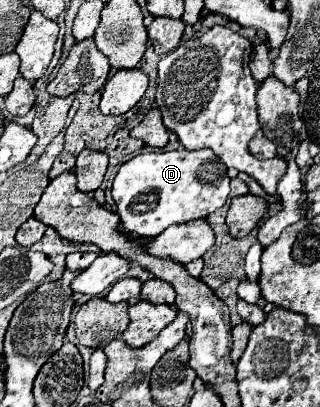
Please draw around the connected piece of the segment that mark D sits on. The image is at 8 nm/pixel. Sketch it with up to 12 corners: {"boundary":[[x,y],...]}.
{"boundary":[[210,149],[136,155],[112,185],[142,239],[206,219],[230,193]]}

